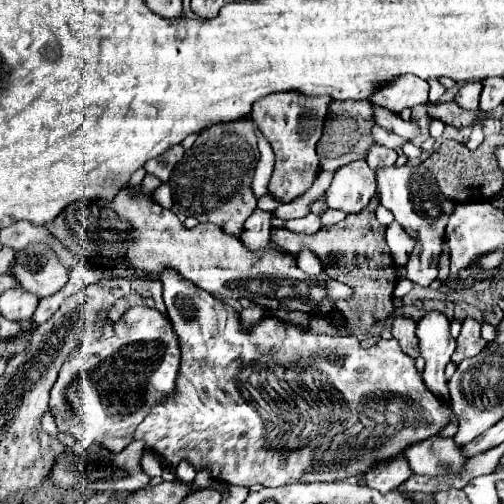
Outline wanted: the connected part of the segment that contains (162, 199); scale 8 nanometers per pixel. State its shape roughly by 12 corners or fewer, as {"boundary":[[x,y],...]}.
{"boundary":[[168,184],[152,194],[160,206],[172,208],[172,190]]}

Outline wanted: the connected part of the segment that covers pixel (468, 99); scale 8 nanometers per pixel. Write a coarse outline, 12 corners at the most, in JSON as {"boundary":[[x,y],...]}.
{"boundary":[[466,82],[454,102],[478,110],[480,82]]}

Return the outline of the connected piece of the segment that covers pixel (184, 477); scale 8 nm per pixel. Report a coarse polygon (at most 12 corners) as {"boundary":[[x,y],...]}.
{"boundary":[[184,462],[176,468],[176,480],[190,484],[196,470]]}

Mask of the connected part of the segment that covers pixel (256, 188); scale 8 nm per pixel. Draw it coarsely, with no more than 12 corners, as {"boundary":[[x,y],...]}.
{"boundary":[[258,130],[260,162],[252,180],[252,192],[268,188],[274,152]]}

